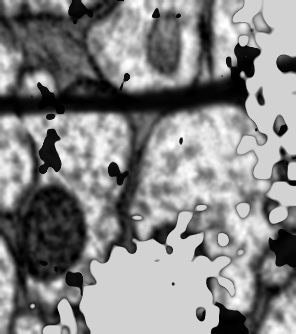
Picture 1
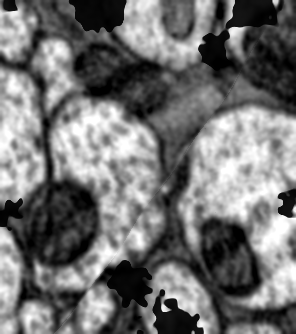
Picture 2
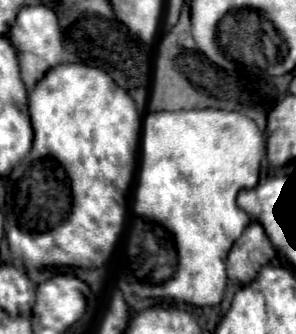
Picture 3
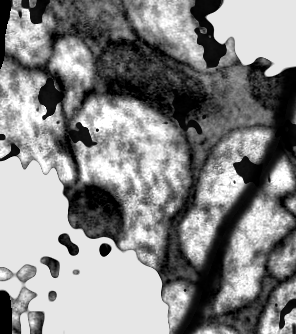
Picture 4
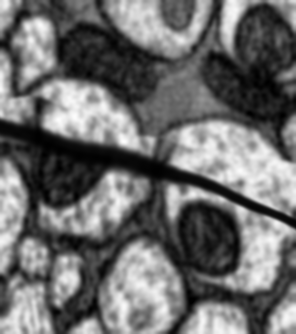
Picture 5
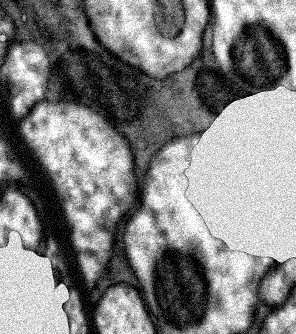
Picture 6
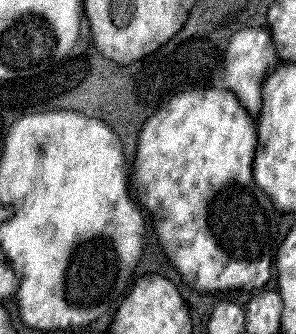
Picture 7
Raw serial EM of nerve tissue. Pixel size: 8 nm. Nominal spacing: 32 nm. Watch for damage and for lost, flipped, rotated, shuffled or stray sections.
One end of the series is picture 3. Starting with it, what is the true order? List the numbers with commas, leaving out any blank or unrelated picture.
3, 1, 5, 2, 7, 6, 4

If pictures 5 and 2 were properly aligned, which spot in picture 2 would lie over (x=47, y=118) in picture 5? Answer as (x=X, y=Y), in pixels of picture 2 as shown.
(x=53, y=133)

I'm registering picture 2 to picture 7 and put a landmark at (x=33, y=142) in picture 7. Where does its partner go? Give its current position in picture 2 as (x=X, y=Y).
(x=285, y=139)

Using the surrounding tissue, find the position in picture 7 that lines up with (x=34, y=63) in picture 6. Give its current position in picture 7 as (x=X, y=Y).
(x=241, y=51)

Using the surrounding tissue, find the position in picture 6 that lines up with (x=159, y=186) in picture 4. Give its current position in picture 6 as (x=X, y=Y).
(x=100, y=192)

